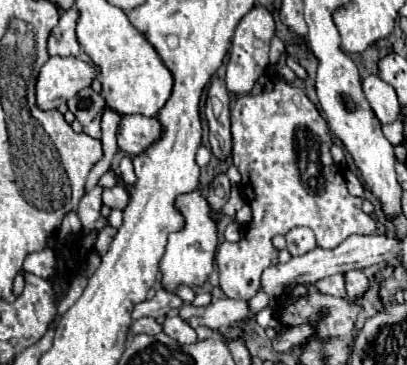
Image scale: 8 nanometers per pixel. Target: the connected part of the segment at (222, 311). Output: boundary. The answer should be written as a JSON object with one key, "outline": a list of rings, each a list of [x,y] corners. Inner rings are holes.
{"outline":[[[220,298],[216,302],[210,302],[204,308],[196,308],[192,304],[186,304],[180,308],[180,318],[186,320],[192,328],[208,326],[212,330],[218,330],[222,326],[230,326],[242,318],[246,318],[250,310],[246,310],[246,302],[238,302],[232,298]]]}

